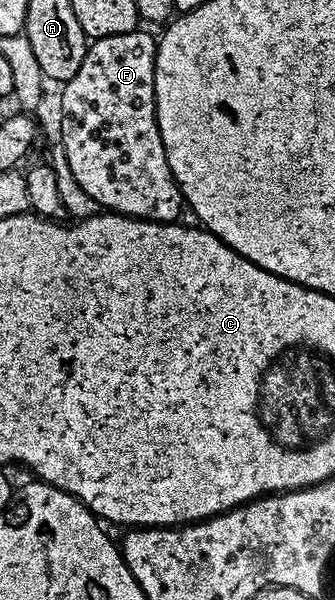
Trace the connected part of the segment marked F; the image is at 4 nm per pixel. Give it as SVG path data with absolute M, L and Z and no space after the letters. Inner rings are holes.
M143 28L98 38L89 45L82 68L64 83L60 146L66 152L66 160L70 160L74 180L82 184L97 207L128 218L142 218L145 222L176 222L186 203L170 172L170 160L166 160L166 148L156 119L157 45L157 39L151 38Z

